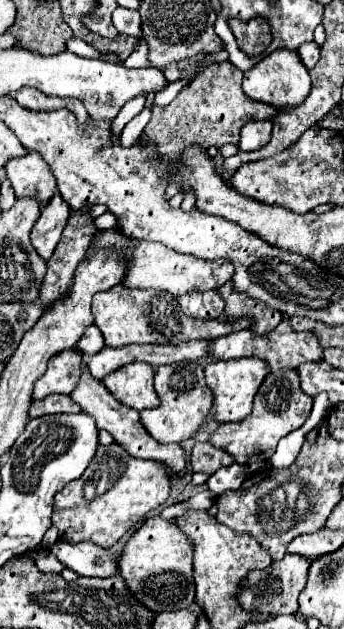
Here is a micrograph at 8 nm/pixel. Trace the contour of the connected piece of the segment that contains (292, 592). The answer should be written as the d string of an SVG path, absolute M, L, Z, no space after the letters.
M286 553L280 561L274 561L272 567L264 571L252 571L248 577L248 585L242 589L240 603L244 609L256 609L260 613L296 613L298 611L298 595L302 593L306 579L308 579L308 569L310 569L312 559L306 559L304 555L290 555Z

